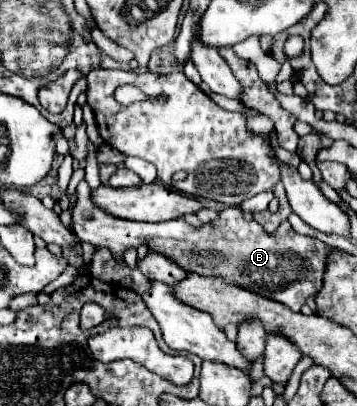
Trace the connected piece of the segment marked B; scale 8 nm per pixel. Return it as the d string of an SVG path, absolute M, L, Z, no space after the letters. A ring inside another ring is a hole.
M85 180L79 182L77 194L79 200L73 208L75 236L95 248L107 248L121 266L125 266L123 254L127 250L145 244L151 252L169 258L185 272L221 278L223 282L237 284L253 294L277 300L291 310L301 310L307 298L317 296L323 286L323 274L333 248L313 236L297 234L287 220L281 222L273 234L267 234L255 220L247 222L239 208L229 206L221 210L213 222L203 224L201 228L193 228L185 220L147 224L109 218L109 214L101 212L97 206L93 206L93 202L89 202L91 188Z

